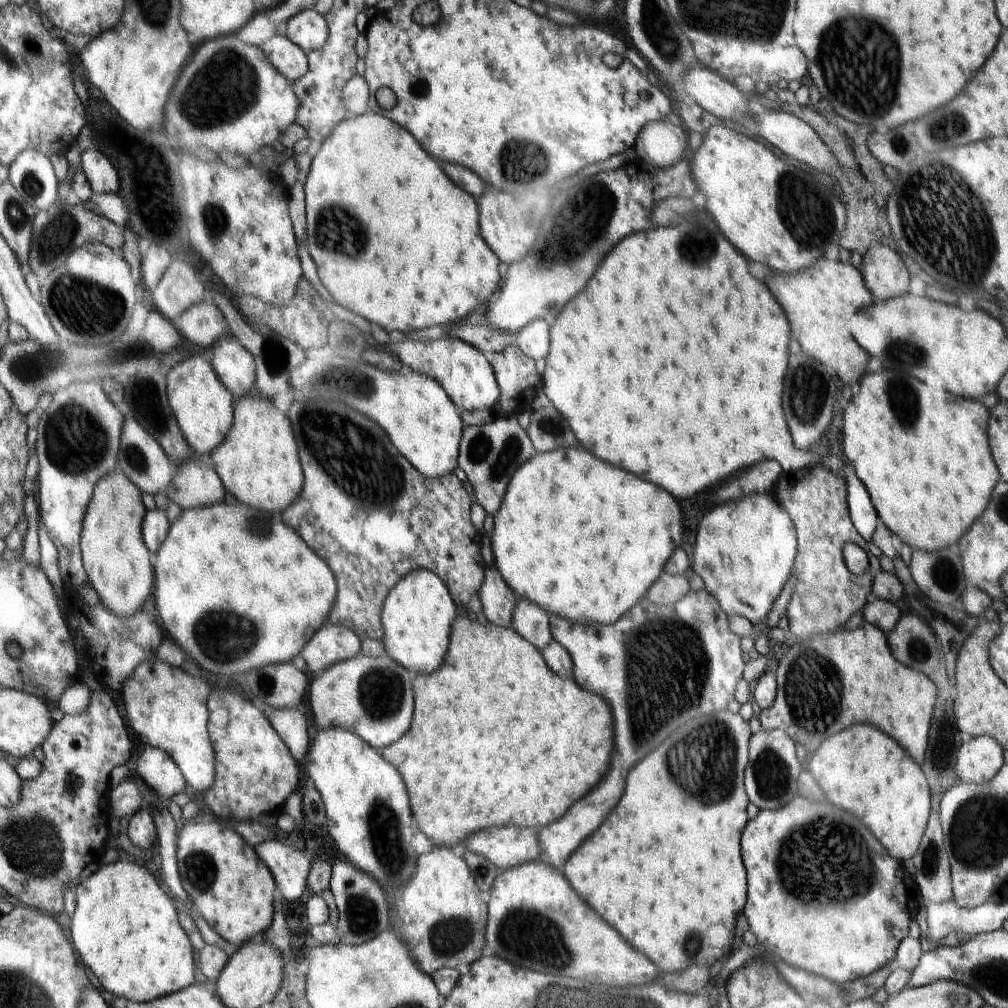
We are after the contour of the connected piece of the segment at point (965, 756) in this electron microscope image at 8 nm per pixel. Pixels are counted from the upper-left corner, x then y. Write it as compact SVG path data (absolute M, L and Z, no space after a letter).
M987 735L974 736L967 744L962 742L956 759L956 774L959 776L960 782L981 786L990 782L1004 764L1002 752L1003 748L998 741Z

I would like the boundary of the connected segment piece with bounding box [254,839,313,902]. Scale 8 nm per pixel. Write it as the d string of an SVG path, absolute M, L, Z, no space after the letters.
M278 839L265 840L254 847L276 879L277 887L286 900L299 900L307 888L313 862L304 851L282 844Z

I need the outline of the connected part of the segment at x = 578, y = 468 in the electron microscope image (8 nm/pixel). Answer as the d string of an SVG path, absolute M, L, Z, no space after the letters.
M562 447L552 452L535 453L534 456L521 464L512 475L504 493L498 512L493 516L494 527L491 538L491 548L494 564L499 570L500 576L506 584L514 591L516 598L527 600L548 614L565 618L570 622L598 622L600 624L614 624L624 612L628 612L640 598L647 594L652 582L658 578L660 572L664 571L664 564L668 562L670 555L676 548L682 545L682 512L676 504L676 500L662 488L636 478L608 462L602 462L594 458L584 448Z

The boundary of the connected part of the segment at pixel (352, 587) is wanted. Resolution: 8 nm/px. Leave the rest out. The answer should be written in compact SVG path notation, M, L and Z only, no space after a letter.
M298 392L290 397L288 401L289 411L288 418L294 430L294 438L298 444L298 454L300 454L300 464L304 475L304 484L298 498L294 500L293 504L284 509L281 518L284 519L289 527L293 527L295 531L309 546L325 561L328 563L330 570L337 579L337 600L330 613L330 623L348 627L358 634L362 640L378 640L383 642L385 631L381 614L384 612L385 598L396 583L405 575L412 572L414 569L428 569L440 578L446 578L446 582L450 582L450 590L454 590L454 598L458 598L458 604L466 608L466 604L470 602L470 598L474 594L478 594L478 588L484 580L484 560L480 554L480 546L478 542L474 542L476 530L470 522L470 498L466 494L466 490L462 488L460 480L454 474L445 474L444 477L430 478L422 476L421 471L417 469L410 461L402 455L393 442L390 440L389 435L378 426L371 418L360 416L358 412L346 408L342 402L326 402L326 404L298 404Z

